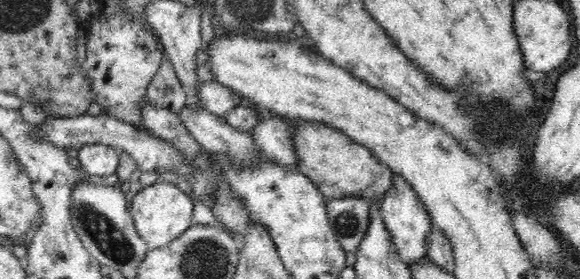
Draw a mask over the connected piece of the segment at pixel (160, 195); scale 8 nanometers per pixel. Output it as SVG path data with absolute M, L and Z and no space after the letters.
M157 181L143 188L131 201L131 216L137 233L146 241L150 250L163 247L179 237L193 225L194 201L178 186Z

